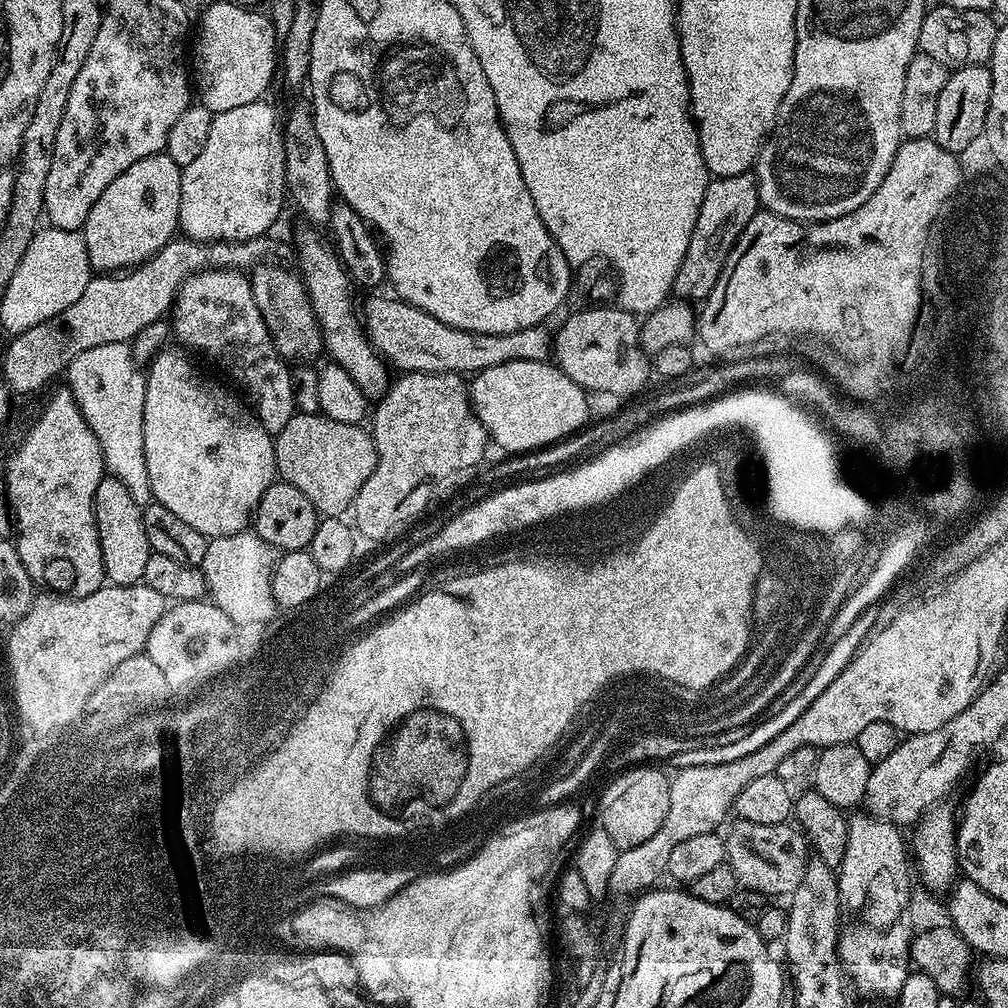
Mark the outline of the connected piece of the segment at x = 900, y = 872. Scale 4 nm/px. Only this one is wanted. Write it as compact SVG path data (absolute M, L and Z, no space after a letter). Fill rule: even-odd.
M863 814L848 820L849 840L845 846L845 857L838 869L836 881L840 895L840 941L838 954L844 974L857 989L869 992L880 1000L895 1001L906 983L912 963L912 937L910 904L914 885L908 877L910 872L910 852L904 849L904 836L899 827L871 814Z

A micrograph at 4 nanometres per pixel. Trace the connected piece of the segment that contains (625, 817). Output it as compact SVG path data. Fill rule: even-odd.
M632 766L621 776L616 776L608 784L608 789L600 796L600 820L598 827L610 834L614 846L621 850L630 846L642 846L646 838L658 834L658 826L666 822L666 810L670 810L670 786L672 781L669 773L664 773L660 766Z

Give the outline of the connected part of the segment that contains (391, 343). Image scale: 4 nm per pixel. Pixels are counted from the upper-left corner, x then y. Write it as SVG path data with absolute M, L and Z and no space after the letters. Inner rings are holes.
M372 294L368 301L364 304L364 312L362 311L362 327L367 335L369 342L373 348L384 357L385 361L393 369L400 368L401 373L405 372L458 372L461 374L475 374L482 370L490 370L490 366L502 366L502 362L538 362L539 360L547 361L550 353L554 348L554 336L551 331L547 332L544 324L535 324L526 330L514 330L510 334L478 334L470 330L458 330L454 326L446 326L446 322L438 322L438 318L434 318L434 314L426 314L426 310L418 310L418 306L410 306L404 300L399 298L391 298L392 300L383 300L382 297L376 296L380 294Z

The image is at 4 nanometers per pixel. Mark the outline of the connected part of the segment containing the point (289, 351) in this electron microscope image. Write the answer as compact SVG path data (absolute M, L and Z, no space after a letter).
M261 262L251 269L250 279L252 281L252 293L254 302L258 306L258 314L262 314L262 322L266 322L266 330L270 330L274 346L278 354L283 356L285 361L300 360L296 362L308 362L311 356L316 356L322 352L322 333L320 323L316 320L315 312L311 308L311 300L304 282L295 271L287 272L280 264L273 262Z

